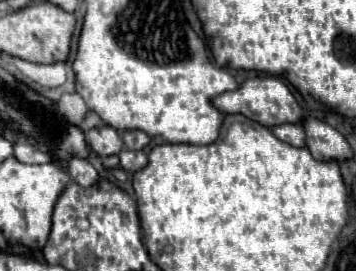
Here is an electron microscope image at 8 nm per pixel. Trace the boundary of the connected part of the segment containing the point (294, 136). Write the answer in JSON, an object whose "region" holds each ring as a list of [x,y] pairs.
{"region":[[[275,125],[275,129],[271,131],[275,133],[275,137],[279,137],[281,141],[287,141],[289,145],[305,147],[305,133],[301,125]]]}

